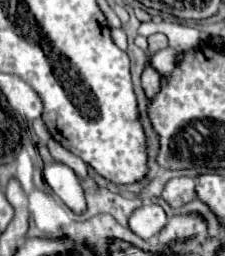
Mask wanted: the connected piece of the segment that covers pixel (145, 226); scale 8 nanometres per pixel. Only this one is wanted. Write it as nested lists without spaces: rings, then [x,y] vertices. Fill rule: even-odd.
[[[143,204],[129,216],[129,228],[143,240],[157,234],[167,224],[167,214],[159,204]]]

